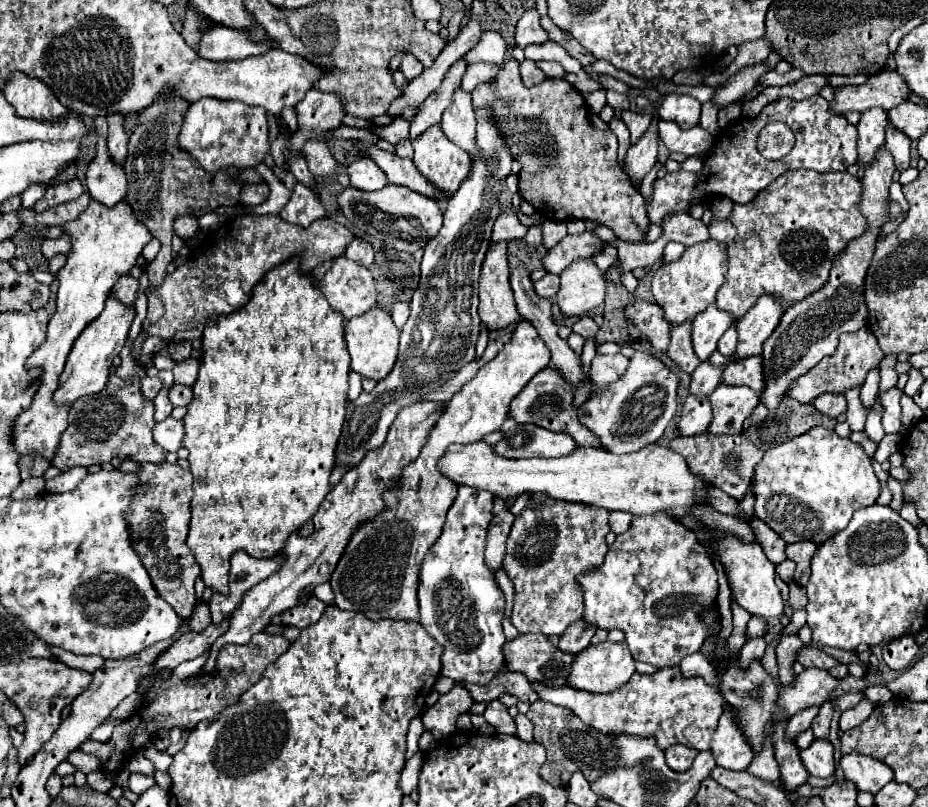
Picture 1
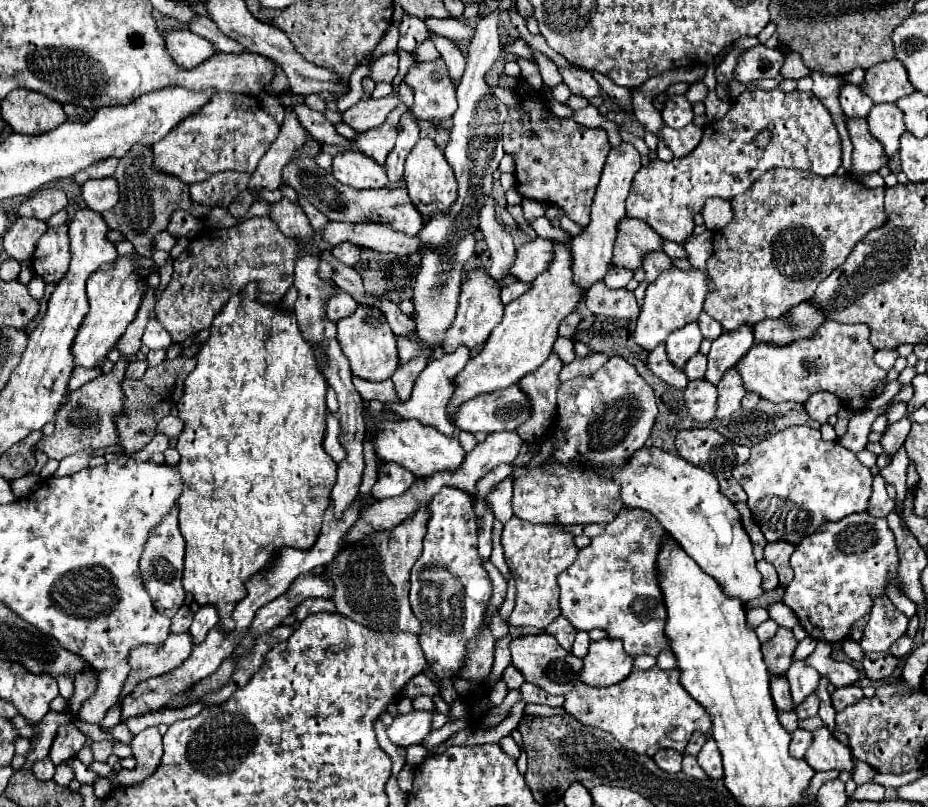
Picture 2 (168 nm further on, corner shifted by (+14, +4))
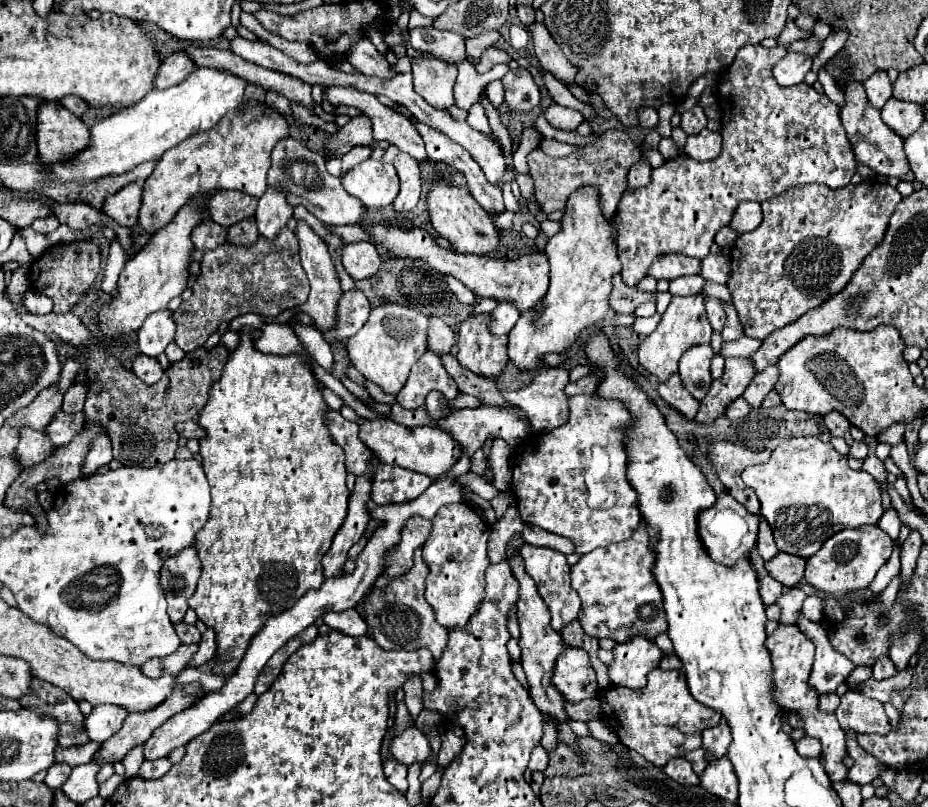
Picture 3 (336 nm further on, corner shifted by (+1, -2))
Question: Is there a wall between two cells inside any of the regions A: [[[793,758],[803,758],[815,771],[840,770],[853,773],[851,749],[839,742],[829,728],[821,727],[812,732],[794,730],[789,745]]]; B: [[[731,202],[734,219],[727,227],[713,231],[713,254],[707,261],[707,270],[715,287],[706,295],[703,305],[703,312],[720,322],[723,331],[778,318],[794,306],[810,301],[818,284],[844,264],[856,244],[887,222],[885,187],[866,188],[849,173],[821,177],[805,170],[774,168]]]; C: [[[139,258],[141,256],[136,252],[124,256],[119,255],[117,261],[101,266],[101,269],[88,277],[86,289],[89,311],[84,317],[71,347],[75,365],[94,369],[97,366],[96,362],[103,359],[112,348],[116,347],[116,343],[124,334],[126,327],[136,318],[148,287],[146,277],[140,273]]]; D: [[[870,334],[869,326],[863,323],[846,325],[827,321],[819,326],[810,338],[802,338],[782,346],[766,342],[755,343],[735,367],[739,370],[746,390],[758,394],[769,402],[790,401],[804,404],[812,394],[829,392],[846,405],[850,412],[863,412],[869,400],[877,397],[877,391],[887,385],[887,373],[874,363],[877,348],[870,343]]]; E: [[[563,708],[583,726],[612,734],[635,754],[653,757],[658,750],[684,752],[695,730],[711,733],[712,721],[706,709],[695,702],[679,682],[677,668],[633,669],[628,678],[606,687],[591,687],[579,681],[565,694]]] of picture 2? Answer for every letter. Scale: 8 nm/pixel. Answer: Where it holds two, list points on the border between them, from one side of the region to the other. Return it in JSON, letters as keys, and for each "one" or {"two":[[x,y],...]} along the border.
{"A":{"two":[[812,732],[811,742],[805,750],[803,759]]},"B":"one","C":"one","D":"one","E":"one"}

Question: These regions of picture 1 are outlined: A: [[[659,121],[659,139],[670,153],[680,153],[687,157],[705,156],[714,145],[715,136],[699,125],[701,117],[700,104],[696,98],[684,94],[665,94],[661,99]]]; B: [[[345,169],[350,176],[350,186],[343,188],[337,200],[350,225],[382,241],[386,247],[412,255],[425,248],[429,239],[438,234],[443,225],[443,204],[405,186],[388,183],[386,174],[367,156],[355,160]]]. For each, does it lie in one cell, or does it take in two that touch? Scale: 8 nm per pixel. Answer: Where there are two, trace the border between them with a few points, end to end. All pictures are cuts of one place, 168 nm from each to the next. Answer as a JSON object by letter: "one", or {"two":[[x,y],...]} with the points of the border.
{"A":{"two":[[661,120],[674,121],[683,128],[698,125]]},"B":{"two":[[388,183],[382,188],[374,190],[364,190],[352,185],[350,186]]}}

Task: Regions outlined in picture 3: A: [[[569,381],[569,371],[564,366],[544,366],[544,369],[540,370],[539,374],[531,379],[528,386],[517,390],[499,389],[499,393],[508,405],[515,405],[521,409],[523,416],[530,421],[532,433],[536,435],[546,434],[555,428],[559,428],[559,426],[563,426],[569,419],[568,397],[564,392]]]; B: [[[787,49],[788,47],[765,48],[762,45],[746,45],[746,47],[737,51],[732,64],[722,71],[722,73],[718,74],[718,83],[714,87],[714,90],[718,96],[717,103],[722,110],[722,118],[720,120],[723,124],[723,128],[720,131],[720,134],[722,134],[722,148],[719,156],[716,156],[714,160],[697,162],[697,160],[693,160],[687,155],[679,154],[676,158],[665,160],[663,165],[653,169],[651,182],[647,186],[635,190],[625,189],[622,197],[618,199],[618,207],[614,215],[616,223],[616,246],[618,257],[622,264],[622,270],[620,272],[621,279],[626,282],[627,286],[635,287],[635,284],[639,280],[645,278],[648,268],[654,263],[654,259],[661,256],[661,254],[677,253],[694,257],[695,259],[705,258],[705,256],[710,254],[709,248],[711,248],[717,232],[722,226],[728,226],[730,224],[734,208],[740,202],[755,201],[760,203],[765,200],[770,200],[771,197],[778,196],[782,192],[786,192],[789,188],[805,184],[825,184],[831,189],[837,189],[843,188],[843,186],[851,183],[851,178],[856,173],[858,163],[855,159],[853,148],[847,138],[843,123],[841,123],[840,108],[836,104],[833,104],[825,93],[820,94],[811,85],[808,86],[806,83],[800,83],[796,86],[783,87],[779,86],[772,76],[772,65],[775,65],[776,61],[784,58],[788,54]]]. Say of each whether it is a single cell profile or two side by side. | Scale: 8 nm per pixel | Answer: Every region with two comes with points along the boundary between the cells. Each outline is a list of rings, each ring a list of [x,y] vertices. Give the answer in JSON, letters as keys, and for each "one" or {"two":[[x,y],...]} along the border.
{"A":"one","B":"one"}

